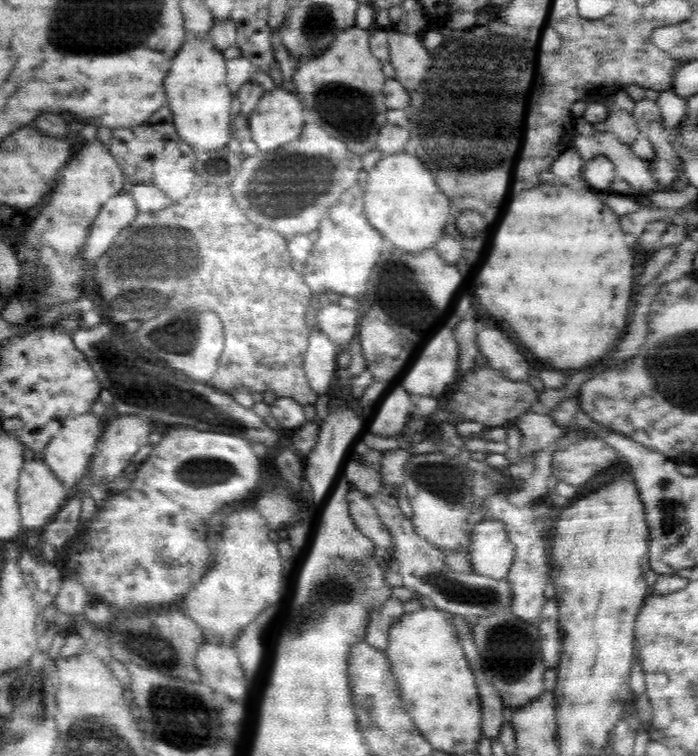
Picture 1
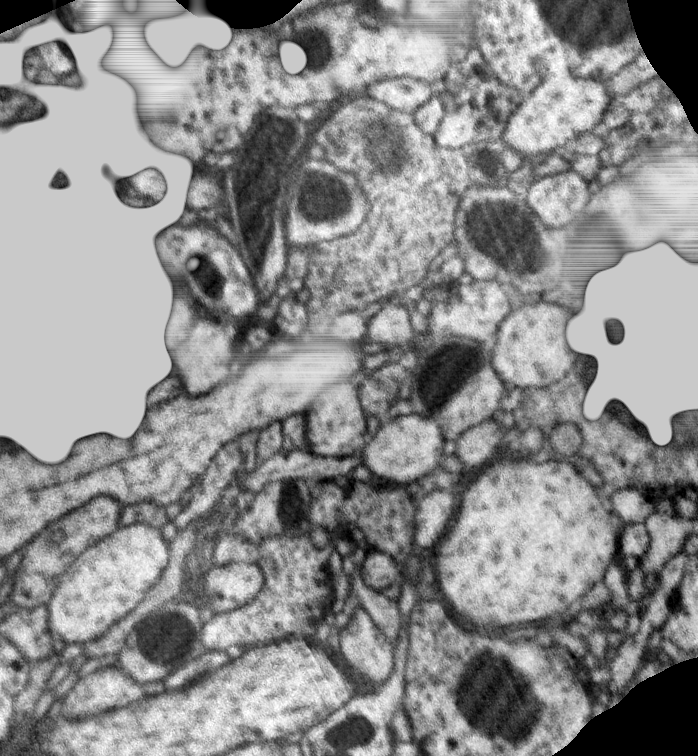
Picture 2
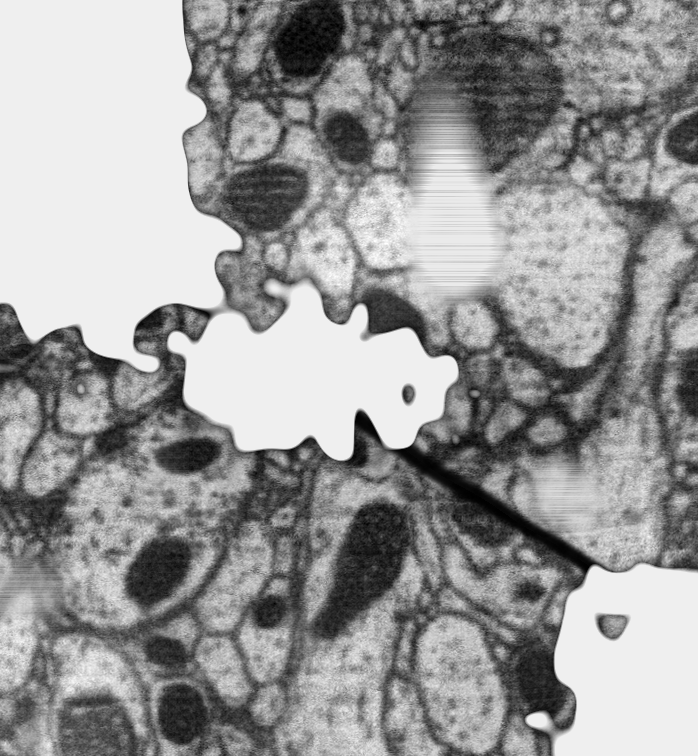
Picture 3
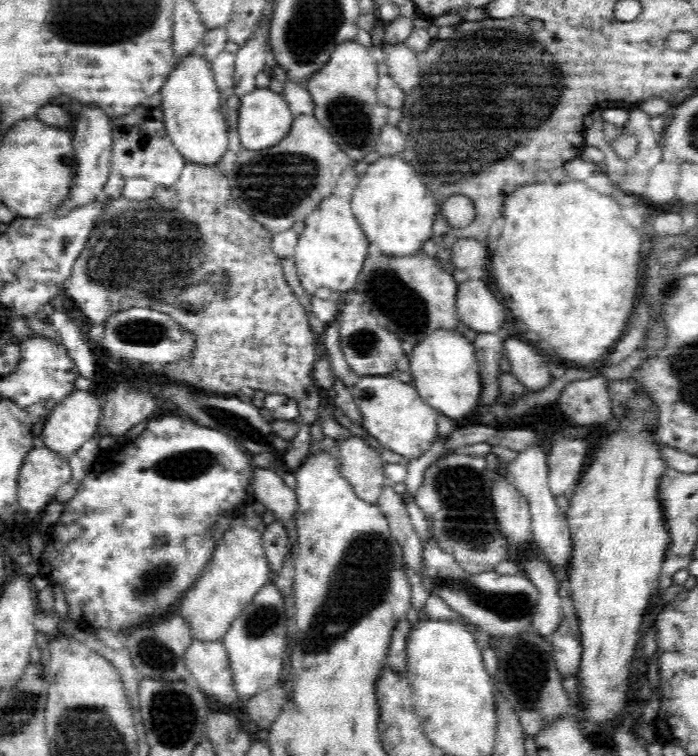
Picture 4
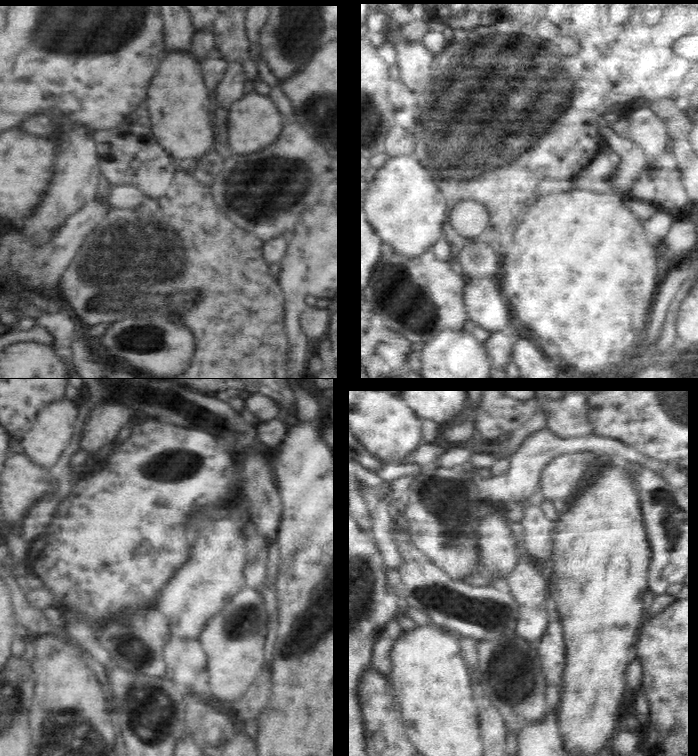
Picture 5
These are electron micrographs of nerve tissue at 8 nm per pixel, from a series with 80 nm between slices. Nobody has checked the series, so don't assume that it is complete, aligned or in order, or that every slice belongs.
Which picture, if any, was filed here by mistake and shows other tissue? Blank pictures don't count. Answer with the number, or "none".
none

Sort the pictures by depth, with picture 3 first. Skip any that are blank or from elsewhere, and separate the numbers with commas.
3, 4, 5, 1, 2

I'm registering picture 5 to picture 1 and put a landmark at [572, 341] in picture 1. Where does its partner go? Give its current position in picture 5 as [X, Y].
[596, 350]

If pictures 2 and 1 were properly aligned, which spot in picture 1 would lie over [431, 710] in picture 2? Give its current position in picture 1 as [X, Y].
[681, 436]

